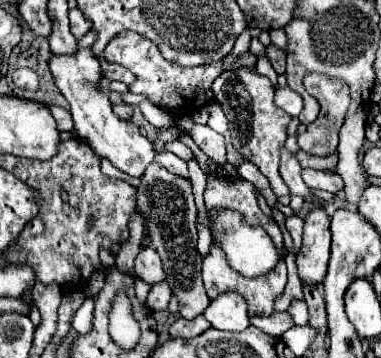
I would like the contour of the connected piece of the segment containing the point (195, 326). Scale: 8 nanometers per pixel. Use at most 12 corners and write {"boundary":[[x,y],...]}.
{"boundary":[[204,316],[178,318],[170,326],[172,338],[194,338],[208,328]]}

